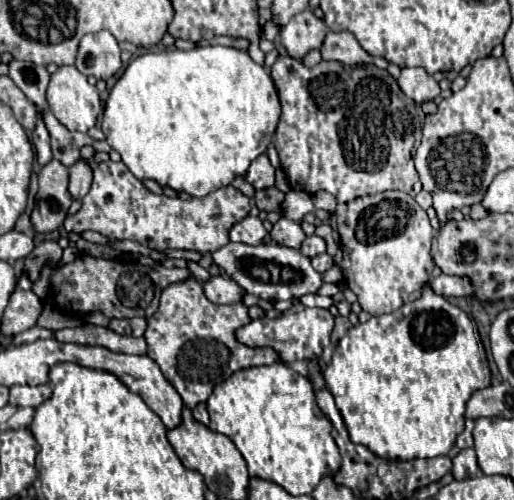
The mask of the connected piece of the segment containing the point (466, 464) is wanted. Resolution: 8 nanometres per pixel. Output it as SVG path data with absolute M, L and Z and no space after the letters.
M472 448L460 450L460 454L456 458L452 458L452 474L454 480L464 480L464 478L472 478L476 474L480 474L480 466L476 460L476 452Z

